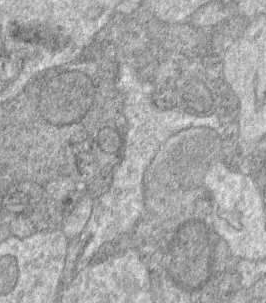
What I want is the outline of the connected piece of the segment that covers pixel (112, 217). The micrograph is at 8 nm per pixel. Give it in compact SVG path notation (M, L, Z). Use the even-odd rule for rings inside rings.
M120 62L116 78L116 89L123 97L123 115L127 121L124 156L111 174L109 190L94 199L91 216L80 235L83 251L74 268L74 277L92 262L96 250L122 234L130 234L137 222L145 214L143 178L150 163L165 141L172 135L189 128L209 128L221 130L216 114L206 117L192 115L181 107L159 109L152 101L156 87L144 84L137 70L127 62Z

